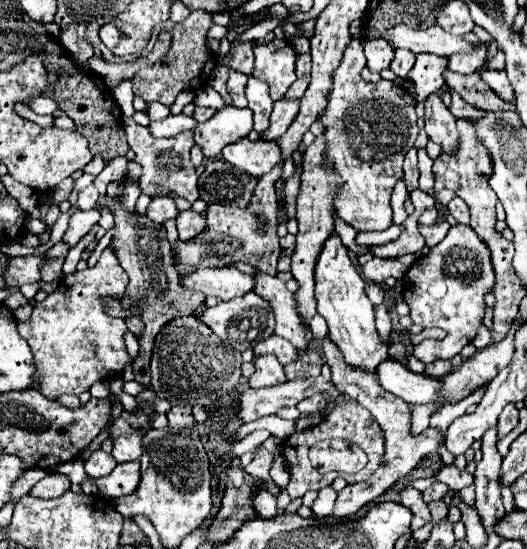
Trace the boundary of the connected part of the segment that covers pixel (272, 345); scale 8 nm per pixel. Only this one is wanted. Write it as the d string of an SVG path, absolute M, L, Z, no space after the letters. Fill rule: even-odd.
M276 334L254 346L254 356L264 356L264 354L274 354L282 364L288 364L298 356L294 344Z

